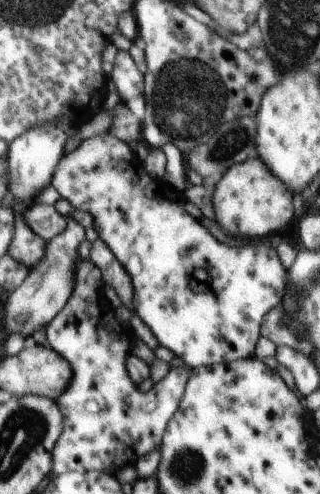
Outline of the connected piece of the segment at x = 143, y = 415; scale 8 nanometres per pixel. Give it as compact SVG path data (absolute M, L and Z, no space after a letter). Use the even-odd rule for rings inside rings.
M79 258L76 262L76 278L74 278L74 290L72 290L70 299L61 313L44 330L49 347L60 354L72 368L72 380L68 388L62 390L62 396L54 400L64 420L62 434L52 450L54 472L84 468L90 472L115 474L121 468L134 465L138 459L150 454L152 450L160 449L168 424L178 411L191 373L186 366L170 368L167 378L157 382L153 389L142 392L138 385L132 382L127 370L126 356L130 353L128 336L122 339L114 337L112 342L99 343L98 329L94 322L90 322L88 312L94 310L92 302L96 300L98 303L98 289L103 286L100 270L90 260Z

